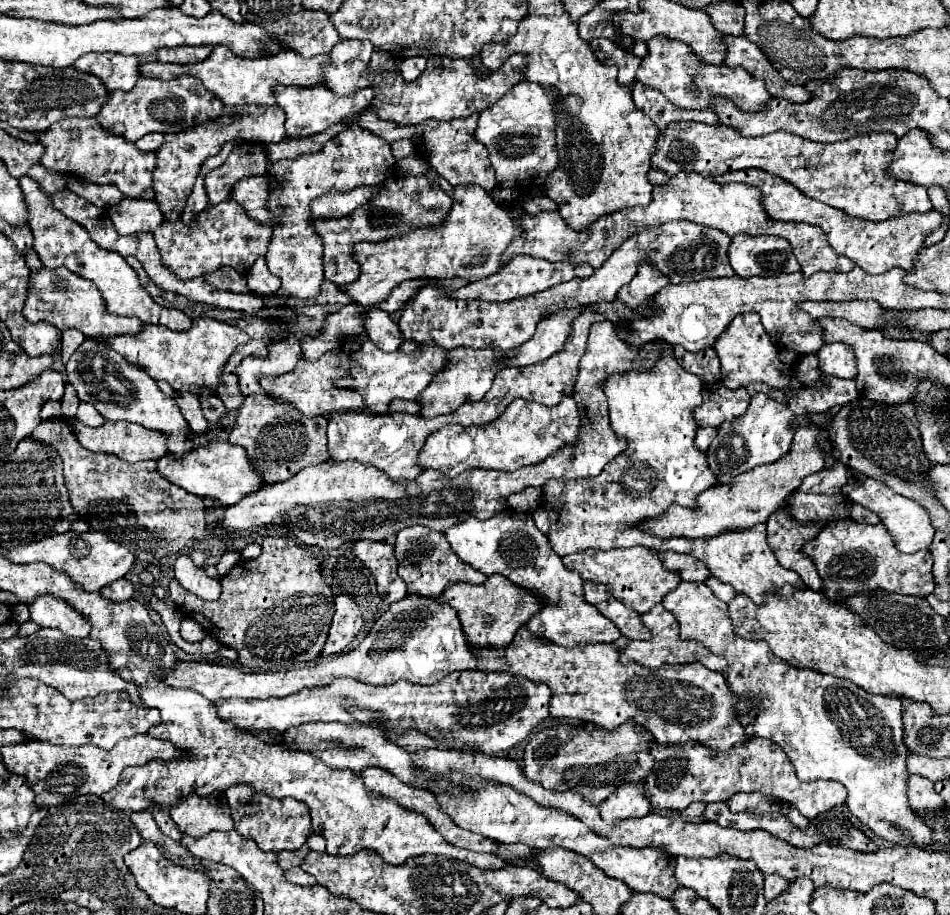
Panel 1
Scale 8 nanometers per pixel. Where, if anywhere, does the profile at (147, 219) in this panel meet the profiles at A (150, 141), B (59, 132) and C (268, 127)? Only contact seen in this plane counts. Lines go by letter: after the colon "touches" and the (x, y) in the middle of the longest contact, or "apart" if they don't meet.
A: apart
B: touches (131, 198)
C: touches (160, 209)

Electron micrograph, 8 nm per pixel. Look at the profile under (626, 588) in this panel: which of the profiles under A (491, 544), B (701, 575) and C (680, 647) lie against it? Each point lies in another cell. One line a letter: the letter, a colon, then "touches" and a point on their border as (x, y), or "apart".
A: touches (571, 569)
B: touches (668, 567)
C: touches (651, 607)

